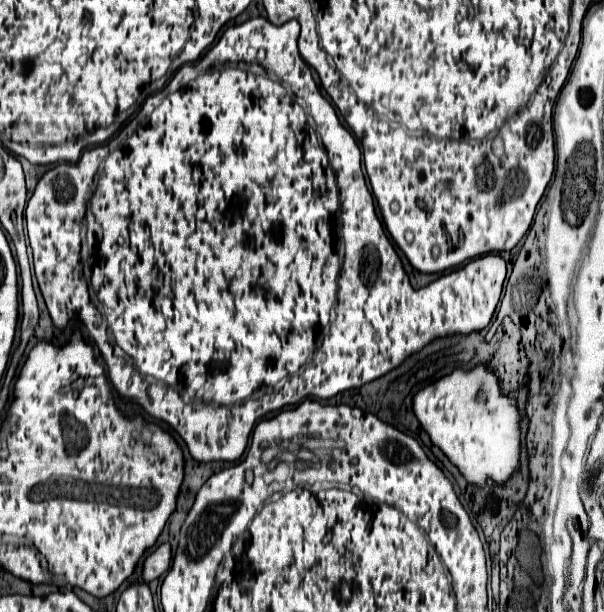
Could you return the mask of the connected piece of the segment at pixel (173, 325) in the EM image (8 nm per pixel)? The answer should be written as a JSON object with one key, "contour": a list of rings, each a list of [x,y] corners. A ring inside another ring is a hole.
{"contour":[[[258,16],[258,18],[246,20],[244,24],[226,28],[224,34],[220,36],[220,40],[198,62],[200,68],[204,68],[204,72],[200,76],[192,78],[184,88],[168,94],[146,116],[146,120],[140,114],[142,122],[138,122],[138,126],[134,124],[134,130],[128,132],[128,124],[126,124],[108,144],[86,150],[76,164],[58,164],[52,170],[48,170],[38,180],[38,186],[26,206],[28,238],[30,238],[30,246],[32,246],[32,254],[34,254],[36,280],[40,284],[40,292],[48,306],[52,324],[58,330],[66,330],[74,322],[80,322],[86,328],[88,336],[92,338],[102,360],[106,362],[110,382],[116,388],[116,392],[120,394],[120,398],[142,406],[142,410],[148,416],[170,424],[178,432],[178,436],[186,442],[190,456],[198,462],[220,462],[220,460],[234,462],[234,460],[238,460],[246,450],[250,432],[256,426],[256,422],[274,410],[280,410],[290,404],[300,404],[304,398],[326,400],[326,398],[336,396],[338,392],[360,388],[360,386],[388,374],[390,370],[398,368],[406,358],[420,352],[424,346],[428,346],[436,338],[472,334],[472,332],[484,330],[490,324],[492,314],[498,306],[502,284],[506,278],[506,262],[498,254],[486,254],[486,256],[470,260],[466,266],[458,268],[450,274],[440,276],[438,280],[434,280],[432,284],[428,284],[420,290],[414,290],[410,286],[410,280],[402,268],[402,262],[384,230],[384,224],[376,216],[374,196],[368,190],[366,177],[362,171],[360,146],[350,130],[338,120],[334,106],[318,90],[318,85],[314,82],[312,72],[310,72],[310,66],[302,60],[302,56],[298,52],[298,36],[300,36],[300,24],[296,20],[290,20],[282,26],[274,26],[266,18]],[[104,156],[106,156],[104,170],[98,176],[96,186],[92,186],[92,180],[94,180]],[[86,212],[90,214],[86,228],[94,228],[94,262],[90,268],[92,270],[90,286],[92,286],[92,290],[98,288],[96,298],[104,308],[104,320],[100,318],[96,308],[90,304],[88,283],[82,276],[80,220],[86,216]],[[340,237],[346,242],[344,264],[342,264],[342,256],[338,254],[338,248],[336,248],[336,242]],[[334,306],[336,306],[336,320],[332,322],[328,340],[322,340],[322,336],[326,334],[326,330],[330,326],[330,312]],[[114,346],[118,346],[126,354],[126,358],[116,356]],[[304,364],[306,364],[304,372],[298,374],[298,370]],[[284,378],[288,378],[284,388],[278,390],[274,396],[268,396],[268,392],[272,392],[278,386],[278,382],[282,382]],[[182,396],[186,396],[190,400],[190,404],[186,404],[182,400]]]}

